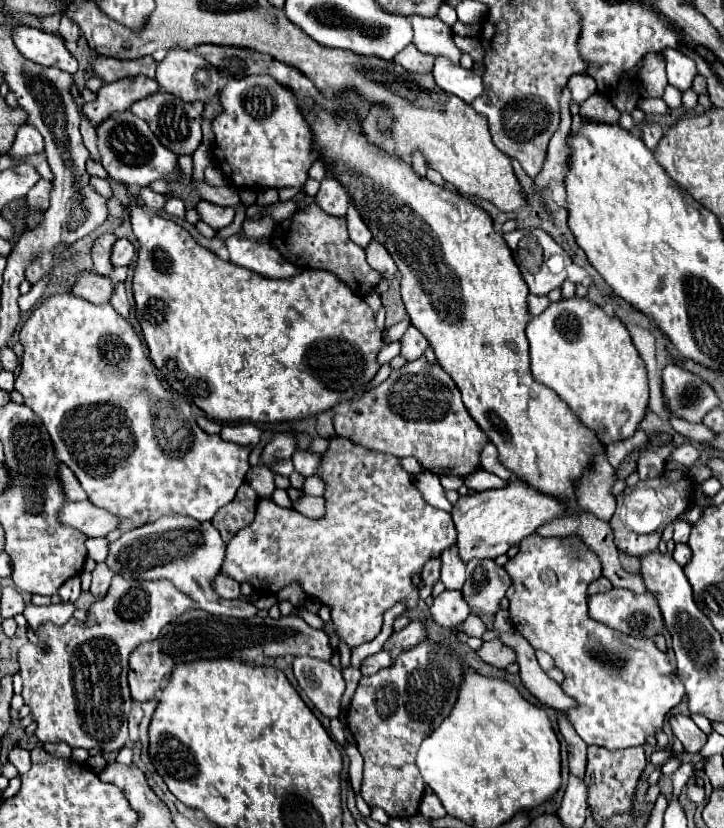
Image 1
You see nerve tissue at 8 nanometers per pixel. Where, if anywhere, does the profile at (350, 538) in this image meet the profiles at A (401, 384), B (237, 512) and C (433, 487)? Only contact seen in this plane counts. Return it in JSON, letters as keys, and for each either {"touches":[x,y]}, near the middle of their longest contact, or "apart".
{"A":{"touches":[367,447]},"B":{"touches":[249,525]},"C":{"touches":[424,498]}}

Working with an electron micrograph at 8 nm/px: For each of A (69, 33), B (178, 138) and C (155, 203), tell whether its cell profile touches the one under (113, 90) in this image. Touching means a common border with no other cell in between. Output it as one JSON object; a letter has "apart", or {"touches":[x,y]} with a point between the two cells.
{"A":"apart","B":{"touches":[143,98]},"C":"apart"}

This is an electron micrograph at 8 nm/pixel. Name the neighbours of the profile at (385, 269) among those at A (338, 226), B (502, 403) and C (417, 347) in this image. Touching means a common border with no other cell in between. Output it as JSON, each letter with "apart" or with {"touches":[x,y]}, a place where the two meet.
{"A":{"touches":[369,265]},"B":{"touches":[389,254]},"C":"apart"}

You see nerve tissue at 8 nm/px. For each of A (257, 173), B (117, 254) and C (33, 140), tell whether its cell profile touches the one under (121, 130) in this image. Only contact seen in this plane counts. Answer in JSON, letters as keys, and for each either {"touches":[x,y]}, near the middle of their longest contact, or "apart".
{"A":"apart","B":"apart","C":"apart"}

